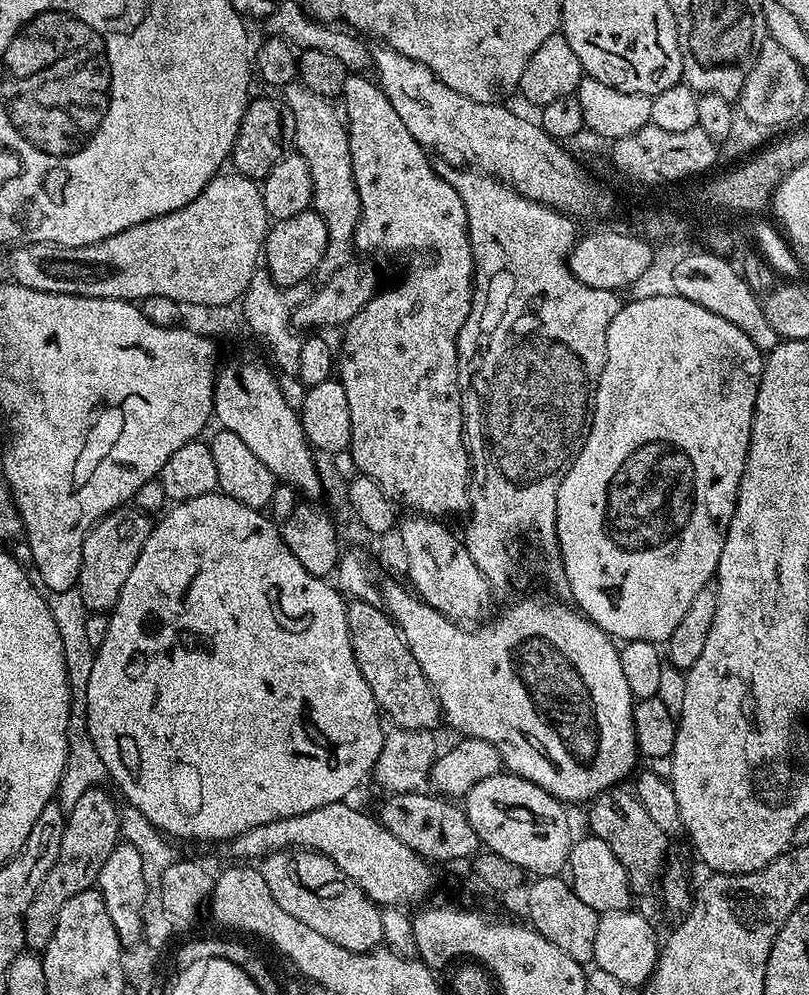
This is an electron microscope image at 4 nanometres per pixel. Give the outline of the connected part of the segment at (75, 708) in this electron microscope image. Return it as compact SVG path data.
M35 565L27 567L27 577L33 583L34 590L50 606L50 614L54 614L54 626L58 626L58 634L62 638L62 654L66 658L66 678L68 688L72 691L72 709L68 719L68 753L66 754L66 766L60 779L58 803L61 808L67 810L86 794L86 790L99 788L109 779L106 770L106 762L98 758L98 746L94 746L92 736L88 732L88 707L86 706L86 686L90 686L90 670L94 670L95 651L86 638L86 618L89 611L82 602L82 594L75 587L66 591L52 590L42 579Z

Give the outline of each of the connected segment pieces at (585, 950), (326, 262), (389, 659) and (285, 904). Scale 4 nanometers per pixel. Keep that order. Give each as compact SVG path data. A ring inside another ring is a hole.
M563 875L538 876L531 881L533 884L528 888L528 916L531 927L538 934L542 934L562 954L570 954L574 962L587 965L594 954L594 938L598 934L598 922L601 913L594 911L578 894L574 894L571 883ZM564 879L564 880L563 880Z
M300 80L292 81L283 88L282 99L294 116L293 149L305 160L312 180L313 211L326 222L327 250L314 273L319 281L324 281L347 261L346 254L351 253L352 236L361 216L361 199L354 186L347 125L339 109L334 108L333 101Z
M349 599L347 601L346 622L350 630L350 646L354 650L354 662L374 694L374 702L385 717L388 716L397 728L417 734L427 733L428 728L441 727L440 703L426 678L418 658L410 650L406 638L400 633L396 621L388 615L379 603Z
M286 848L263 857L258 867L262 878L266 878L266 886L270 886L274 902L286 914L294 914L298 922L306 922L306 926L351 952L371 952L381 947L384 916L380 912L383 911L330 858L320 852Z

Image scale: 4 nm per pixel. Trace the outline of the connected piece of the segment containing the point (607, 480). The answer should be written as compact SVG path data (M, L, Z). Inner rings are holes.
M675 294L668 296L644 296L641 300L625 303L614 314L606 334L606 366L596 387L594 403L590 409L588 436L574 458L566 478L558 486L556 503L556 533L560 543L560 566L566 570L566 582L572 591L570 600L589 620L617 641L645 640L657 646L663 645L674 634L678 622L685 616L690 602L694 602L698 590L713 583L716 567L722 558L722 546L734 514L736 495L744 473L746 454L750 446L750 426L754 414L756 391L764 369L762 354L726 318L702 310L694 302Z

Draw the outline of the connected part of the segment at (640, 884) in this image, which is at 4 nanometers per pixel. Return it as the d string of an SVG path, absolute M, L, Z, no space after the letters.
M624 786L609 788L587 805L587 831L602 838L602 842L606 842L606 846L614 850L614 858L622 862L633 889L640 890L650 887L652 883L653 887L661 879L669 859L670 837L656 825L650 814L646 814L646 806L642 806L642 802L626 789Z

